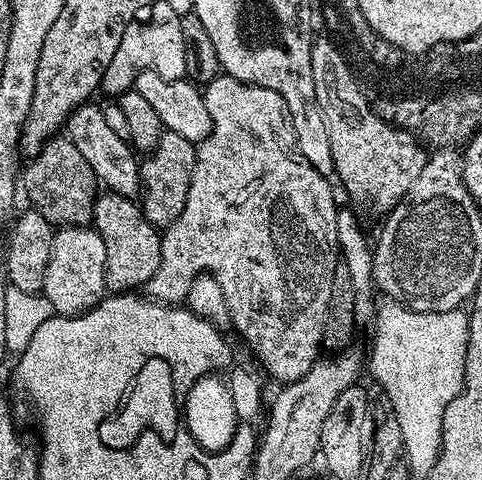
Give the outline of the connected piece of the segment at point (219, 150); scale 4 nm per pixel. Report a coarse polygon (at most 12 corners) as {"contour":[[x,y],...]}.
{"contour":[[274,89],[202,91],[142,291],[215,275],[280,385],[321,358],[336,195]]}

